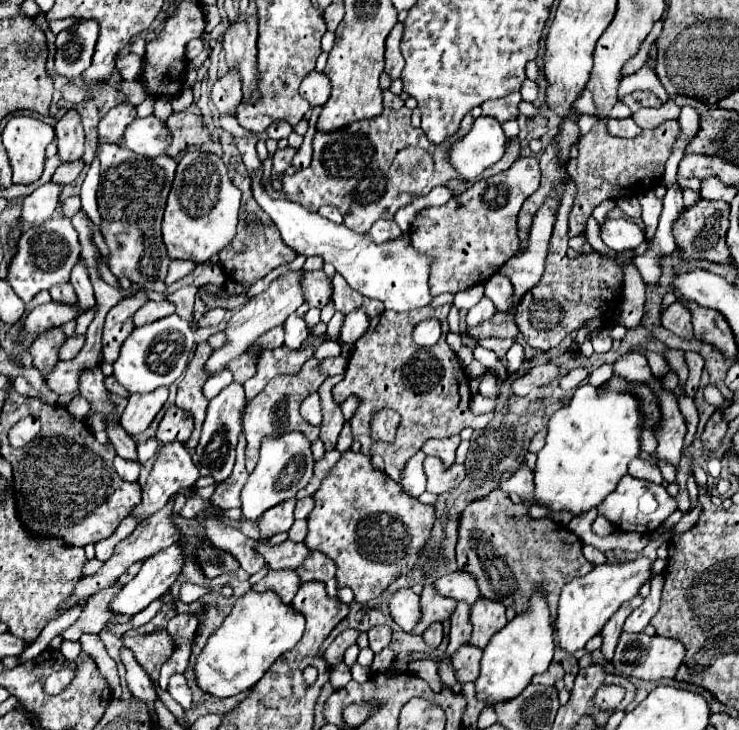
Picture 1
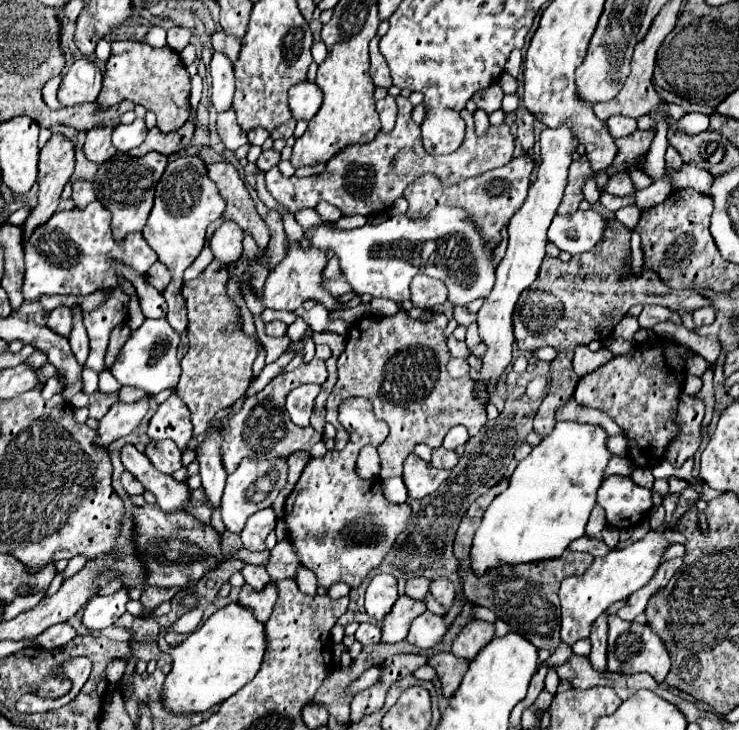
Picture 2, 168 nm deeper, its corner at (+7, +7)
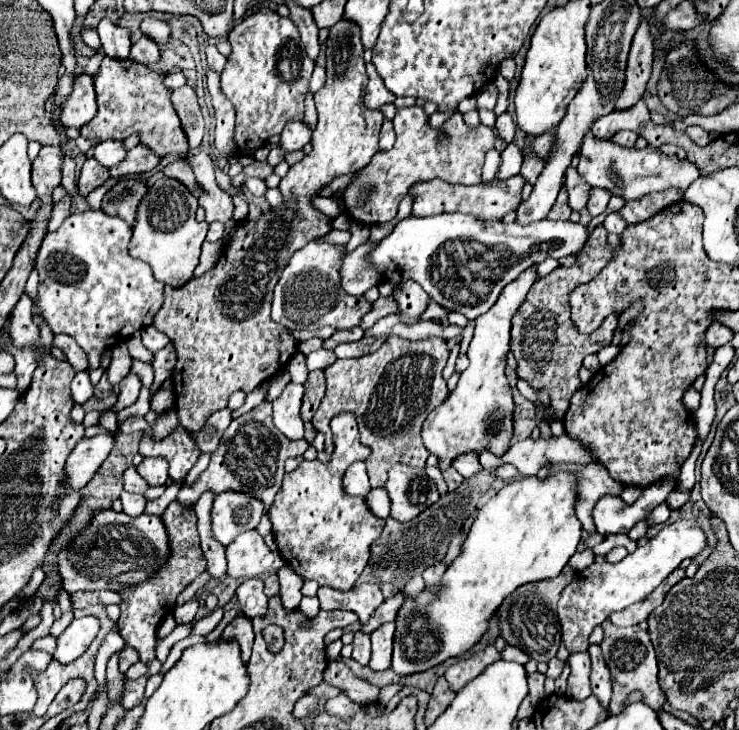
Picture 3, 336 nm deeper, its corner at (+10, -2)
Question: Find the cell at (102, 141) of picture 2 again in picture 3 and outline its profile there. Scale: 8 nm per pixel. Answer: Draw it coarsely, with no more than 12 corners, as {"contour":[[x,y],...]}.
{"contour":[[93,158],[81,168],[77,180],[79,194],[87,196],[99,188],[109,170]]}

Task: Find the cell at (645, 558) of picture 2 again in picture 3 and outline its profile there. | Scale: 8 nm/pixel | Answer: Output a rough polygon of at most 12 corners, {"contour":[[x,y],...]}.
{"contour":[[667,524],[617,564],[577,572],[559,600],[563,644],[587,652],[613,610],[649,596],[707,546]]}

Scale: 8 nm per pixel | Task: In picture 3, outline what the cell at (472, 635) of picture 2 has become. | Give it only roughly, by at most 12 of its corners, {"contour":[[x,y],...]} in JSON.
{"contour":[[495,646],[473,654],[445,672],[453,692],[501,660]]}

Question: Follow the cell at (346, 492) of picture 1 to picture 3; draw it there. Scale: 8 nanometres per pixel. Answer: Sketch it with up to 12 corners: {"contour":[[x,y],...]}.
{"contour":[[335,416],[331,462],[285,474],[269,510],[303,580],[349,590],[385,520],[341,486],[369,456]]}

